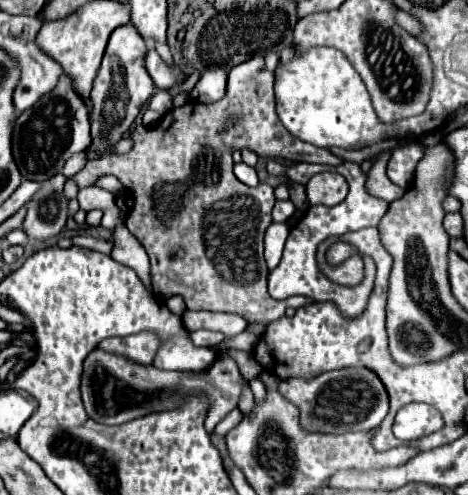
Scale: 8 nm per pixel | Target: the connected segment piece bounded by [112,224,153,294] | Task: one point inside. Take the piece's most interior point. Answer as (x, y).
(127, 249)

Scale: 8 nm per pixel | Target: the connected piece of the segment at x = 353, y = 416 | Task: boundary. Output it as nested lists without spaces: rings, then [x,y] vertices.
[[[340,368],[314,378],[282,380],[282,394],[302,410],[302,426],[314,432],[344,434],[378,426],[388,414],[388,392],[382,380],[370,368]]]

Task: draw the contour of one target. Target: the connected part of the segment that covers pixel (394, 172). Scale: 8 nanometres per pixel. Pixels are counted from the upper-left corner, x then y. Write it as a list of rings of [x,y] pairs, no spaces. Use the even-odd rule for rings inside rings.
[[[410,142],[396,148],[388,162],[388,178],[400,188],[410,188],[416,164],[424,158],[424,152],[426,146],[422,142]]]

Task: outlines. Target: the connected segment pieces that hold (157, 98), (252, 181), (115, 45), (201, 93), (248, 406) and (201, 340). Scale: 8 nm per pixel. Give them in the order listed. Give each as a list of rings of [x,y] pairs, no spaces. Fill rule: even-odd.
[[[158,90],[152,100],[150,100],[150,106],[152,110],[158,110],[158,112],[168,112],[172,108],[172,96],[168,94],[168,90]]]
[[[240,162],[240,164],[234,166],[234,174],[236,174],[236,178],[242,180],[246,186],[250,186],[250,188],[256,188],[256,186],[258,186],[258,176],[256,176],[256,170],[254,170],[252,166]]]
[[[124,24],[112,32],[90,92],[92,144],[88,152],[106,154],[108,148],[114,148],[124,136],[124,132],[128,132],[130,126],[134,124],[144,102],[152,96],[154,82],[144,68],[144,54],[146,54],[146,44],[142,42],[142,38],[138,38],[138,32],[132,28],[132,24]]]
[[[210,68],[202,72],[198,84],[194,86],[190,94],[194,100],[210,104],[210,102],[220,100],[224,92],[226,92],[226,72],[222,68]]]
[[[245,383],[242,391],[242,395],[240,397],[238,407],[240,408],[241,412],[245,416],[249,414],[254,406],[254,396],[251,392],[250,386],[248,383]]]
[[[196,330],[196,332],[190,334],[190,338],[192,338],[192,342],[196,346],[208,346],[208,348],[212,348],[212,346],[216,346],[216,344],[220,344],[224,340],[224,334],[210,332],[210,330]]]

